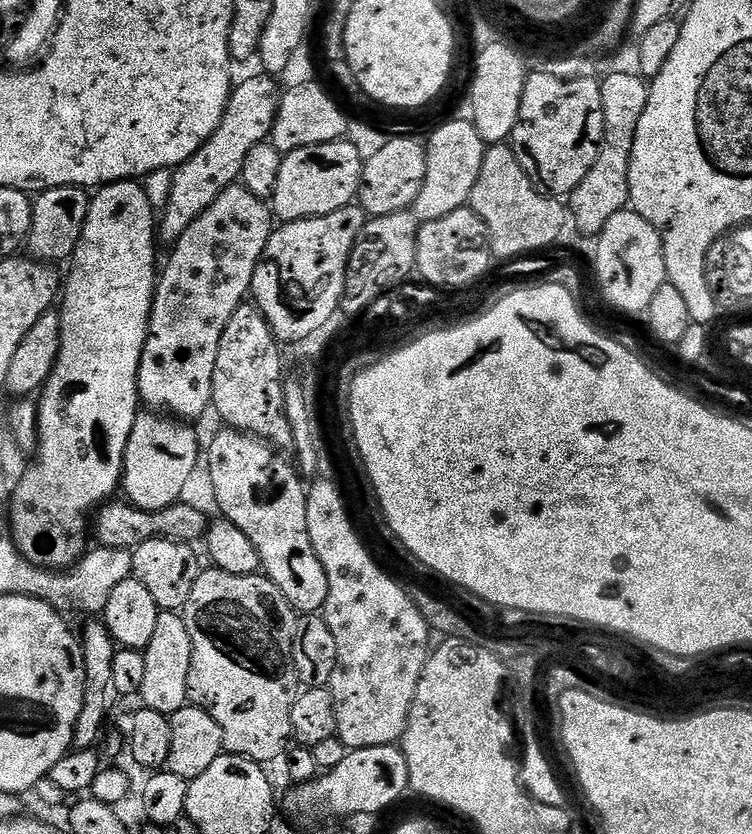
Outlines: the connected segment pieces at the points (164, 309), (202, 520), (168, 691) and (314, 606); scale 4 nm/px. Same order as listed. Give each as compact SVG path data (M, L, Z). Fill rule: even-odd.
M233 186L226 188L223 194L201 216L194 222L190 222L190 226L186 226L186 230L176 239L176 243L171 245L172 257L169 258L168 265L165 268L163 265L156 281L156 297L152 303L148 337L146 338L146 346L142 350L142 362L138 366L138 390L140 391L141 405L145 409L159 410L161 413L171 414L173 417L183 418L188 422L195 421L195 416L202 415L206 410L209 411L212 402L212 387L214 386L214 362L218 358L218 350L222 342L222 334L226 330L226 322L230 322L230 318L234 316L234 310L238 310L251 293L254 270L266 250L266 242L271 238L273 231L274 216L269 205L254 194L250 194L247 188Z
M113 498L96 509L90 524L90 532L95 543L102 548L131 550L142 542L150 542L159 536L164 540L181 540L184 544L192 544L199 536L201 539L207 533L210 520L209 517L204 517L202 509L184 503L177 502L157 512L147 512L141 508L133 508L123 499Z
M161 611L158 627L154 629L154 638L150 638L143 653L146 658L146 674L142 681L142 690L138 693L139 703L171 718L188 704L188 679L192 657L190 630L186 630L186 622L179 611Z
M227 426L221 427L221 432L217 434L216 437L213 438L212 441L207 441L206 444L206 464L208 460L208 480L210 483L212 483L212 496L214 499L216 499L216 504L218 507L220 507L219 515L223 517L225 520L229 520L230 522L234 522L234 526L238 526L238 530L242 530L242 534L246 534L246 538L250 538L250 542L254 542L254 550L258 550L258 558L260 559L260 566L263 572L263 575L267 576L269 580L272 580L274 582L274 586L278 586L278 590L282 590L282 594L286 598L286 602L290 602L290 606L292 608L295 608L297 613L300 614L316 614L321 611L324 607L324 603L326 602L326 594L328 593L328 583L326 582L326 570L322 570L322 562L318 562L318 554L314 554L314 546L310 542L310 532L306 530L306 502L308 501L308 493L306 491L306 484L305 481L302 479L302 476L300 472L297 471L295 467L290 463L290 465L287 464L286 461L283 460L281 453L277 451L273 445L269 444L267 440L261 440L259 436L254 436L250 432L245 432L239 428L229 428Z

